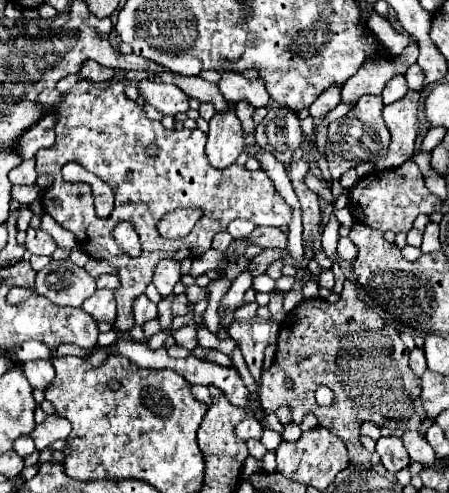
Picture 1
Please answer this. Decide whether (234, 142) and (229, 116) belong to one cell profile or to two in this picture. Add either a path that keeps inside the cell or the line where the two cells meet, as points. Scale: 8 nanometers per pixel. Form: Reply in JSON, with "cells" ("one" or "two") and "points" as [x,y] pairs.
{"cells":"one","points":[[228,129]]}

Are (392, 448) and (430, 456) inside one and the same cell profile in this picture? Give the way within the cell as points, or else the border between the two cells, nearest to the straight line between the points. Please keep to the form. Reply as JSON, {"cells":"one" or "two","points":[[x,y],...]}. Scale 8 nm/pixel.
{"cells":"two","points":[[401,439],[403,441],[404,447],[407,449],[407,452],[409,453],[409,458],[411,462]]}

